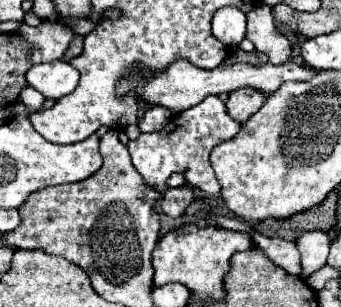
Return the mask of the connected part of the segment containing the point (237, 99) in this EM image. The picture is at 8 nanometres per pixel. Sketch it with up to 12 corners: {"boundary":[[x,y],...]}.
{"boundary":[[250,86],[230,94],[226,106],[244,124],[268,100]]}

